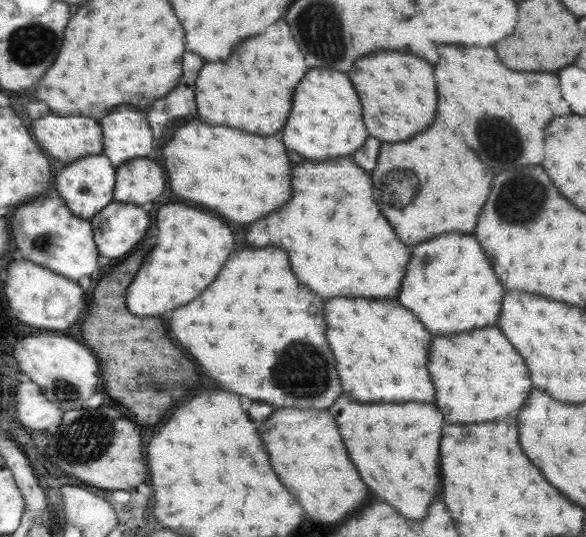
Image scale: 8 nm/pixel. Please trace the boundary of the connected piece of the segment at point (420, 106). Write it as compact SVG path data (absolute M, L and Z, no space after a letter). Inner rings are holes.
M377 51L357 59L357 65L353 65L349 77L353 77L353 85L357 85L361 101L365 101L365 125L369 125L369 133L373 133L373 137L389 143L407 141L433 123L437 109L437 87L433 67L421 57L395 51Z

